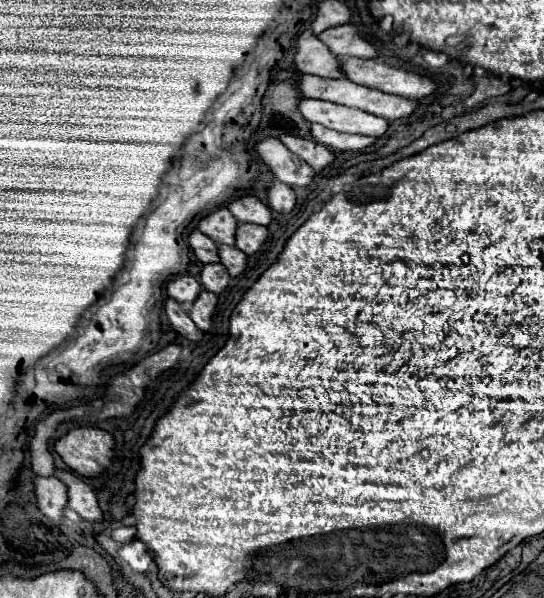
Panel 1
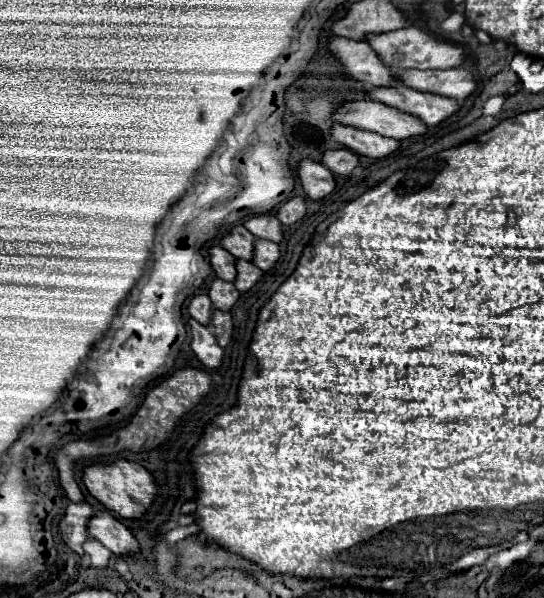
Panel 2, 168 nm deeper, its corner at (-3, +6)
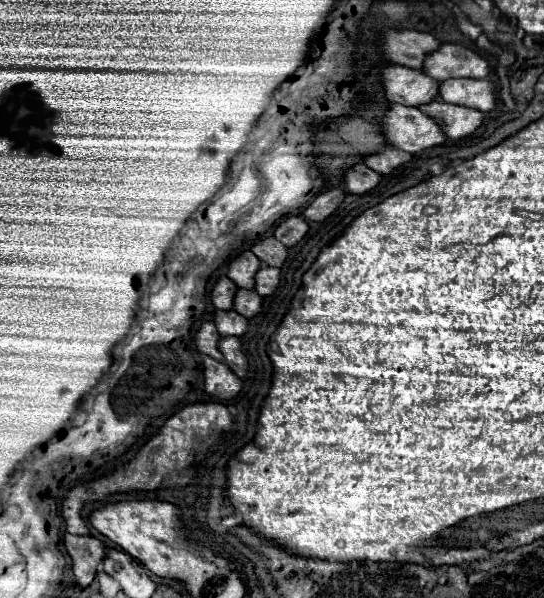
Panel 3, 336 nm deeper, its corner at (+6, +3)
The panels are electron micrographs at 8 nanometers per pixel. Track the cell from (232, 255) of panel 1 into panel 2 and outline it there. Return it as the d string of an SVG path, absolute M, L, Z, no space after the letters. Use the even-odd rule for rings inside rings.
M237 260L237 280L235 280L235 288L239 292L249 292L259 282L261 276L263 276L263 272L255 264L245 262L245 260Z

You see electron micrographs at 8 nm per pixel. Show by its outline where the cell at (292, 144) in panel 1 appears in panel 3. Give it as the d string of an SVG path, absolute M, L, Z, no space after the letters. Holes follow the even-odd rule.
M356 163L344 171L346 189L352 193L358 193L358 195L374 189L378 185L378 181L380 181L380 175L372 169L368 169L364 163Z

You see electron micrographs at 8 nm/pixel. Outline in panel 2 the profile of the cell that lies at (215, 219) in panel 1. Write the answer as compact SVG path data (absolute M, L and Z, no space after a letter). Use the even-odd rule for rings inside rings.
M235 226L233 232L223 238L223 248L239 260L253 262L253 246L255 246L255 236L251 236L243 226Z

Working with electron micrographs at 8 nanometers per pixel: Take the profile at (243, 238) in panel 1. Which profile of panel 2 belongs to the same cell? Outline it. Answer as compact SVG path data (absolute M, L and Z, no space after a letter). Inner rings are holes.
M257 240L255 242L255 258L253 258L253 264L257 268L261 268L263 272L269 272L275 262L281 258L281 252L279 252L279 246L269 242L269 240Z

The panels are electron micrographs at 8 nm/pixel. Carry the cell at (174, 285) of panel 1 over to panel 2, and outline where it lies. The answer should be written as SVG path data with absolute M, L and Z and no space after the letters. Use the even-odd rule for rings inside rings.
M201 294L201 296L195 296L189 304L189 314L193 320L197 320L199 324L203 326L209 326L211 322L211 312L213 312L213 306L211 306L211 300L207 294Z

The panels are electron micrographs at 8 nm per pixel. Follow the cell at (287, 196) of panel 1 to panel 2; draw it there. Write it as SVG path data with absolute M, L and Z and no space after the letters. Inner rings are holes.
M291 198L289 202L281 204L279 212L277 212L277 218L283 226L291 226L297 220L301 220L303 216L305 216L305 200L301 200L301 198Z

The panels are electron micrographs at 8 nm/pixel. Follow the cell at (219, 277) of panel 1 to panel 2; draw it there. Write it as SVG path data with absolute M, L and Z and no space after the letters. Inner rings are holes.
M215 280L211 284L209 298L213 302L213 308L217 308L221 312L229 312L233 308L233 304L239 300L239 292L237 292L235 284L227 284L223 280Z

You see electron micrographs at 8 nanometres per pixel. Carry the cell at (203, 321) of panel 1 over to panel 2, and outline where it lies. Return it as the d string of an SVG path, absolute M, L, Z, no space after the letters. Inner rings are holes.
M213 310L211 330L213 330L217 342L219 342L223 348L227 348L229 342L231 342L231 338L233 338L233 320L231 320L231 314Z

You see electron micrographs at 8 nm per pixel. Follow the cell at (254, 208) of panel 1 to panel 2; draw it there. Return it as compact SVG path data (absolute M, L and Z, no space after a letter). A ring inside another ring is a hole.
M261 214L261 216L253 216L249 218L245 224L243 224L255 238L261 238L261 240L271 240L275 244L279 244L283 240L283 234L281 234L281 224L275 216L269 216L269 214Z

